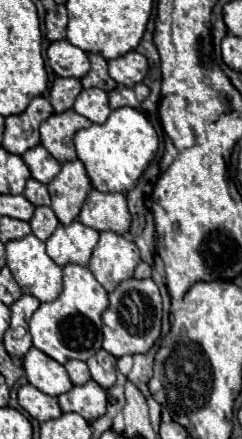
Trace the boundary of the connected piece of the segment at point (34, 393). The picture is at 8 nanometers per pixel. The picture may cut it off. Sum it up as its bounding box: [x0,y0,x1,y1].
[18,383,62,423]

